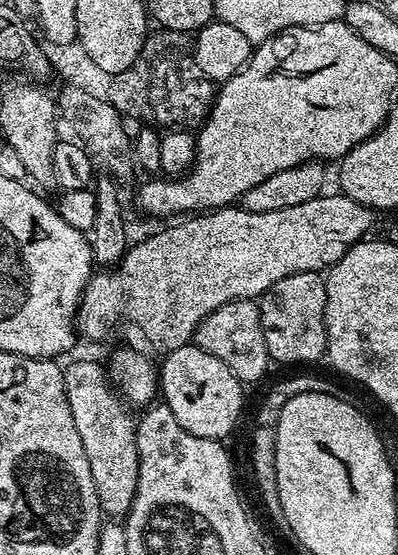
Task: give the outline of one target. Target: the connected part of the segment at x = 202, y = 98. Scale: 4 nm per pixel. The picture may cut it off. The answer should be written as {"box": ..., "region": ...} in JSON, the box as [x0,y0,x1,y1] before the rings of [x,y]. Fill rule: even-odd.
{"box":[108,32,215,131],"region":[[[176,32],[150,33],[137,62],[112,79],[108,101],[122,116],[129,114],[141,124],[196,131],[205,125],[215,101],[215,83],[195,64],[190,39]]]}

